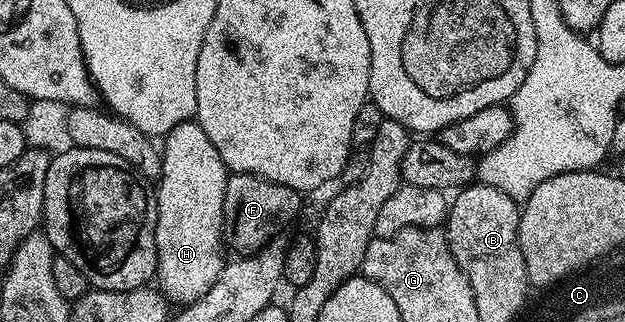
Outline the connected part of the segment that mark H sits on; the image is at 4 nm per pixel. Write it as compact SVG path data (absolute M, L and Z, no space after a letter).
M194 119L184 124L173 126L168 136L162 137L161 155L163 172L157 181L155 201L157 202L157 230L155 245L157 246L157 266L155 280L157 287L168 301L175 306L186 306L197 302L217 282L225 263L225 241L223 239L223 203L225 202L225 186L229 170L223 165L221 154L217 154L217 146L209 142L205 130Z

